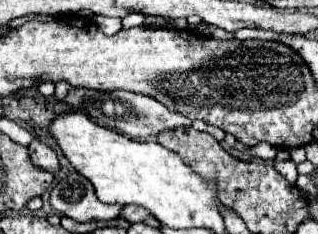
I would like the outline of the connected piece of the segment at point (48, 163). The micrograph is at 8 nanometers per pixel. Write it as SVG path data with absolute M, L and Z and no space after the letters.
M33 140L33 142L29 144L29 156L31 156L31 162L33 162L37 168L47 170L47 172L51 172L53 176L57 176L57 172L59 172L59 160L57 160L55 152L53 152L47 144L43 144L43 142L39 142L39 140Z

